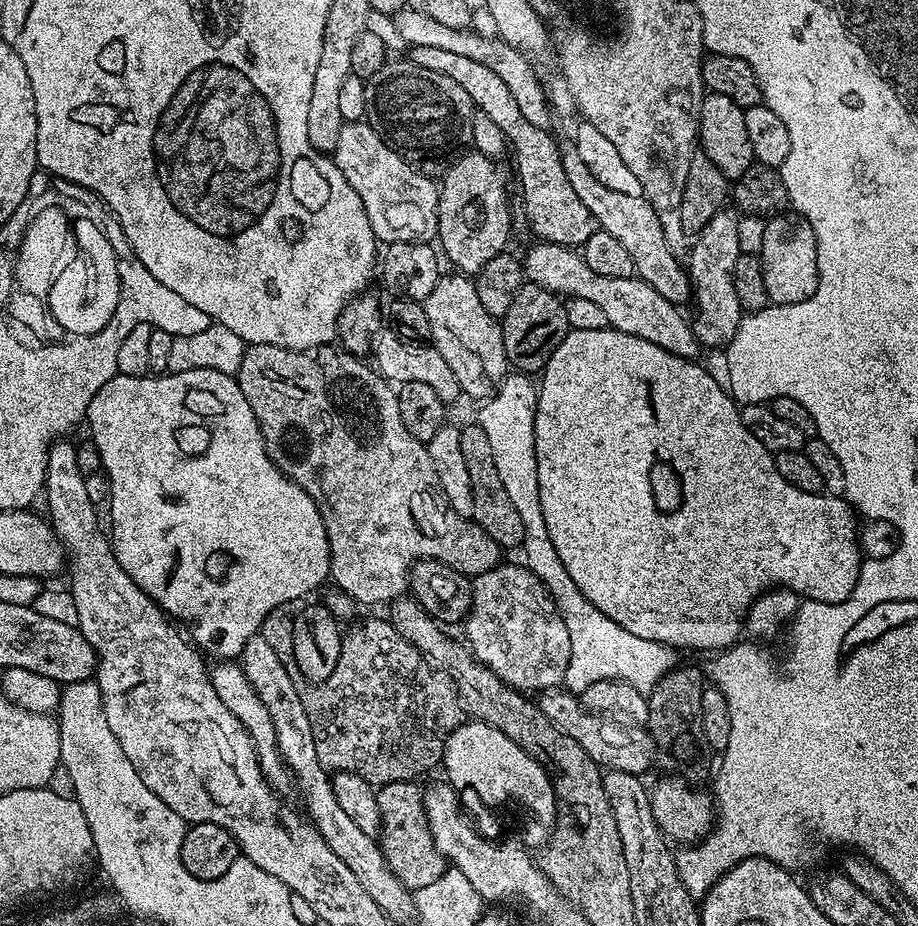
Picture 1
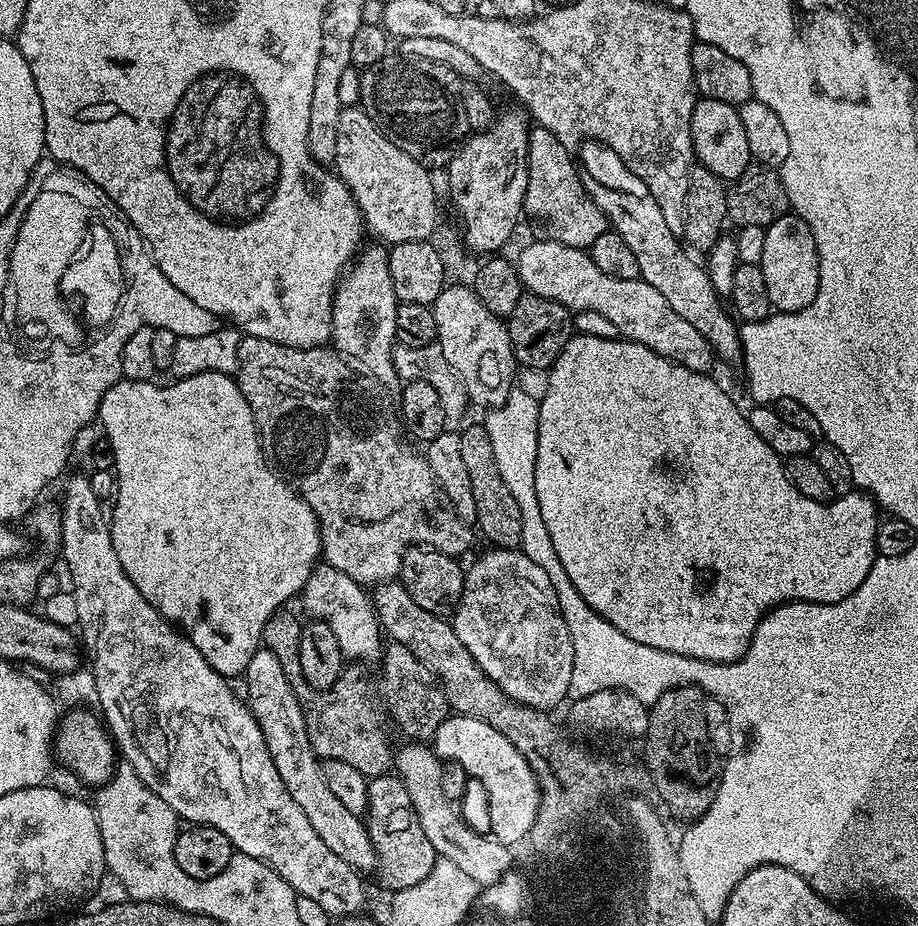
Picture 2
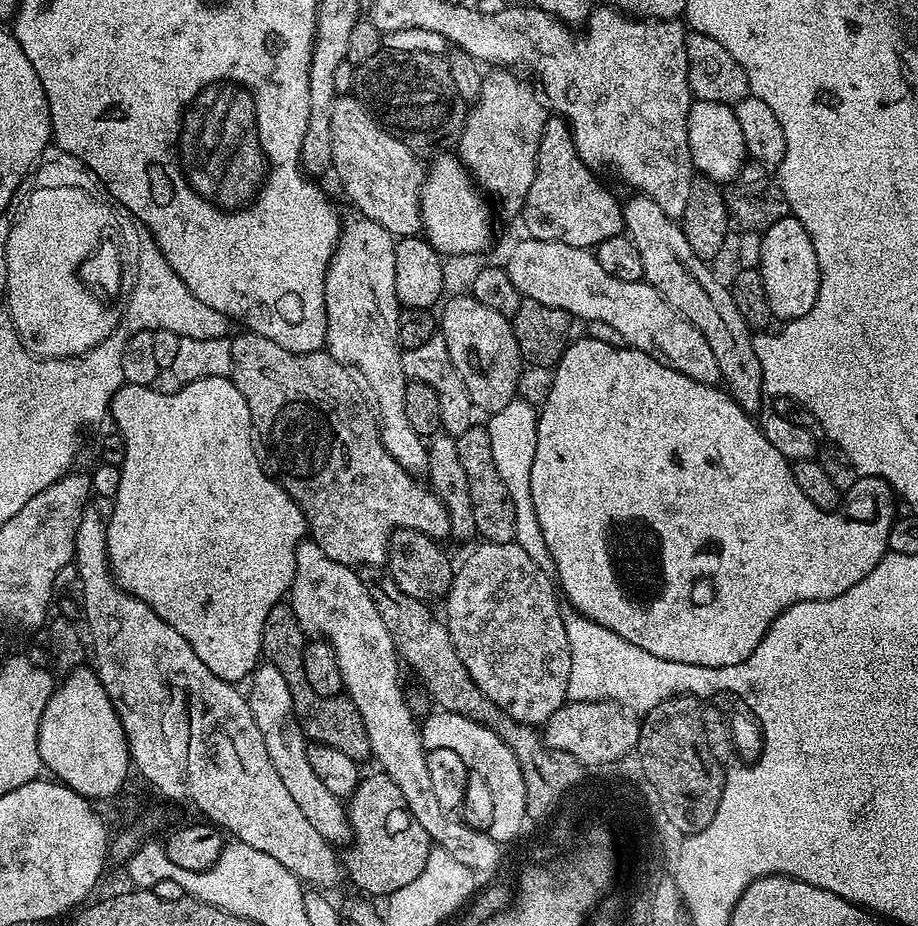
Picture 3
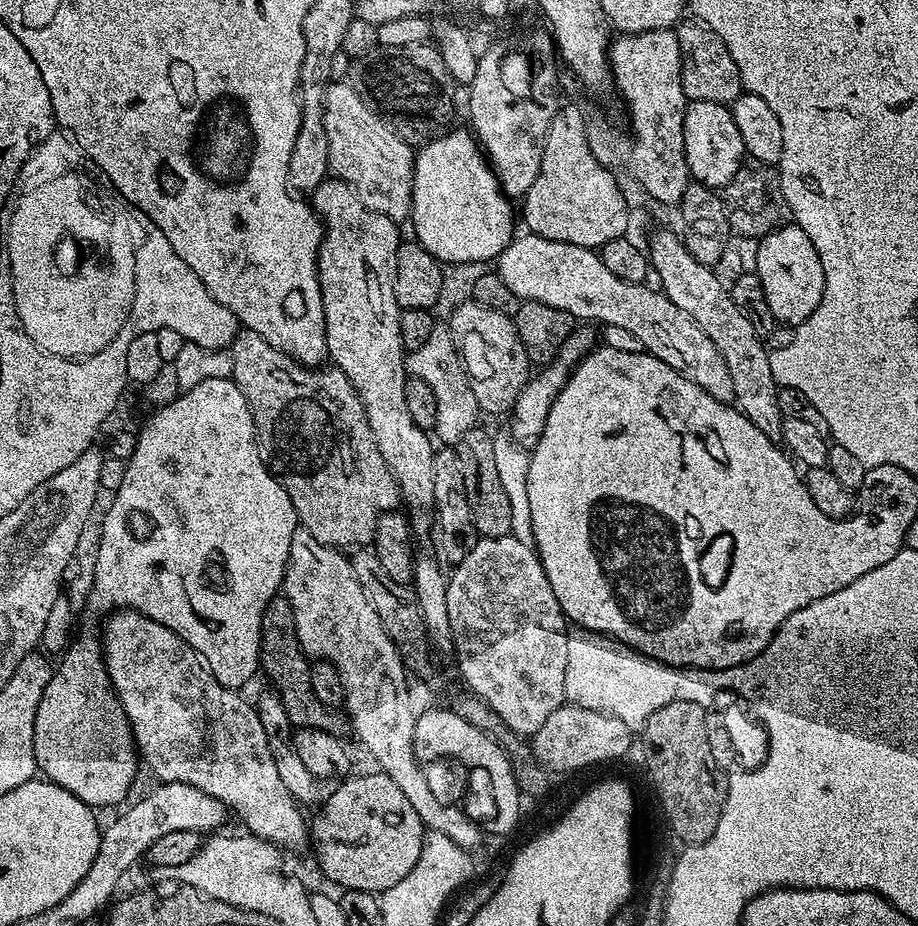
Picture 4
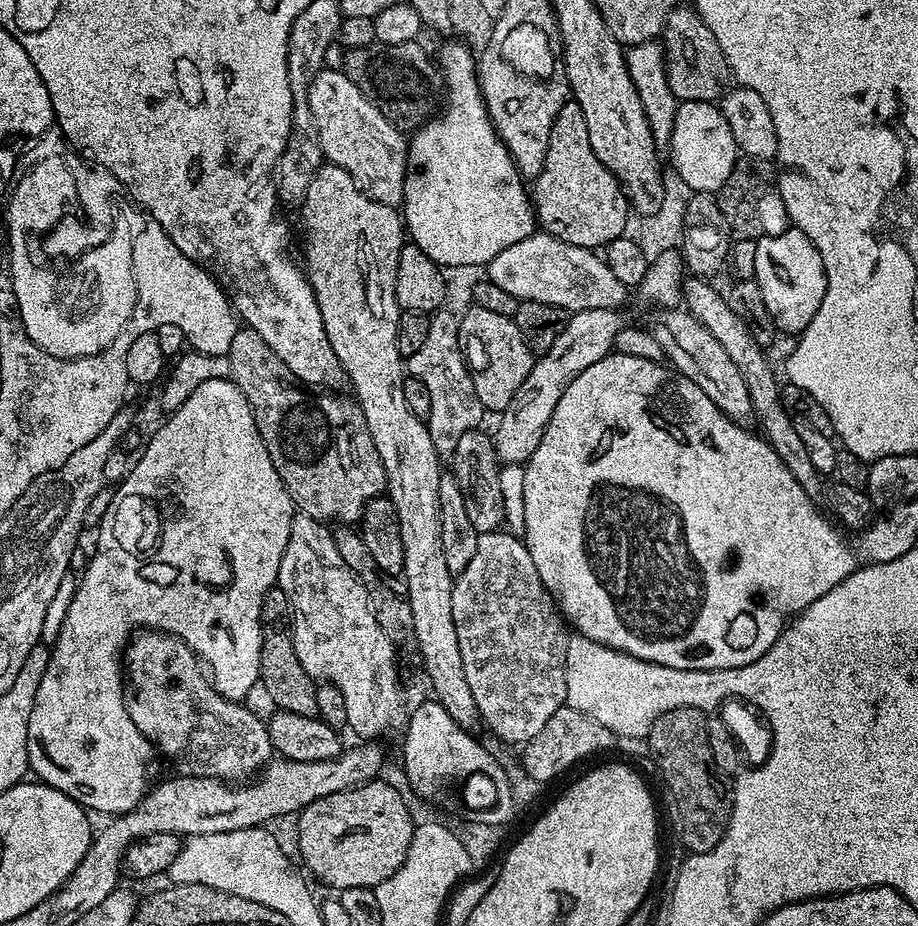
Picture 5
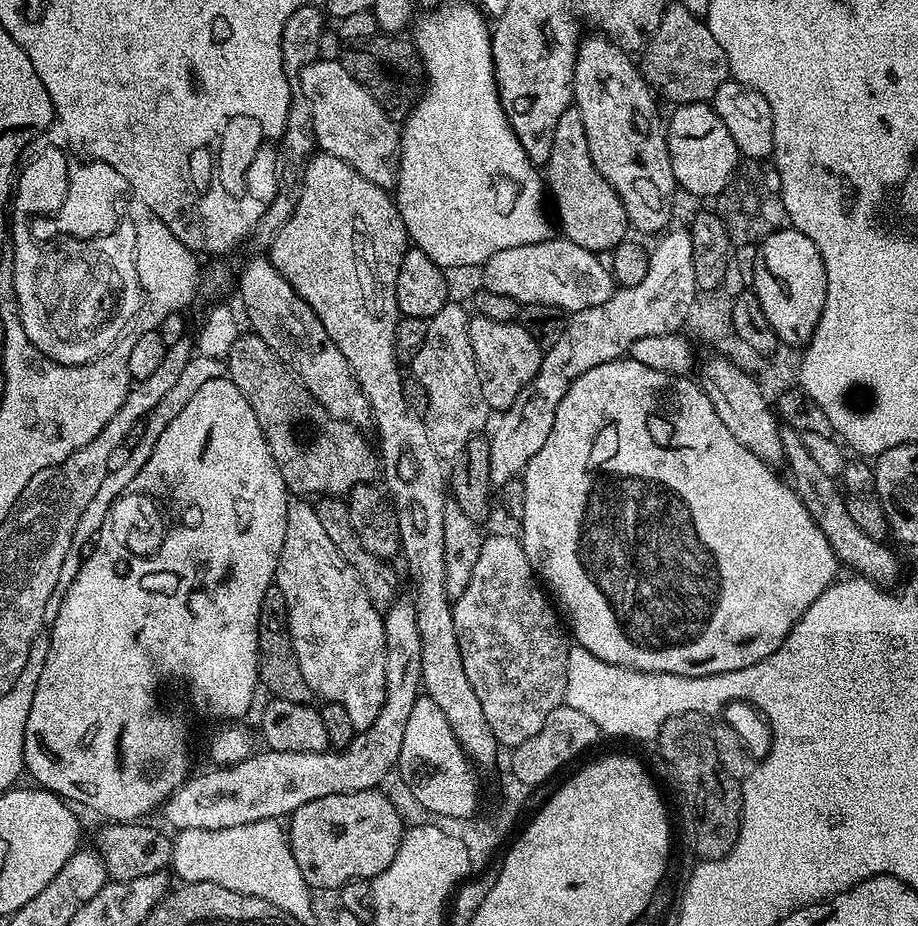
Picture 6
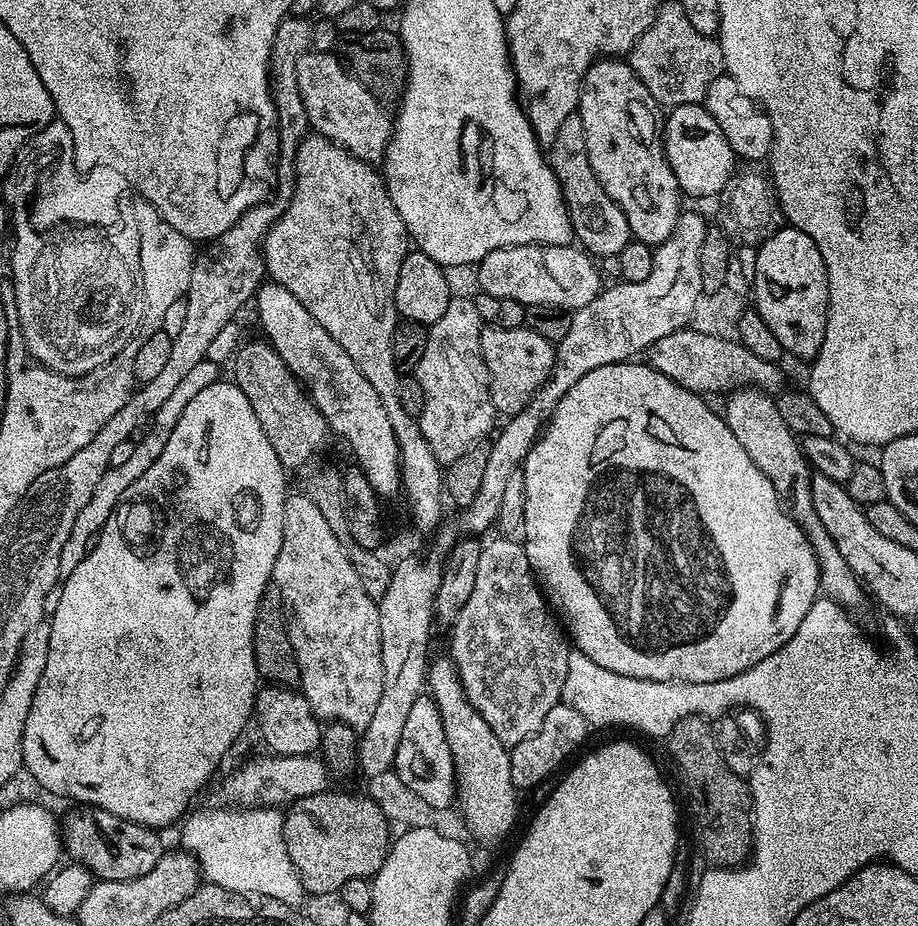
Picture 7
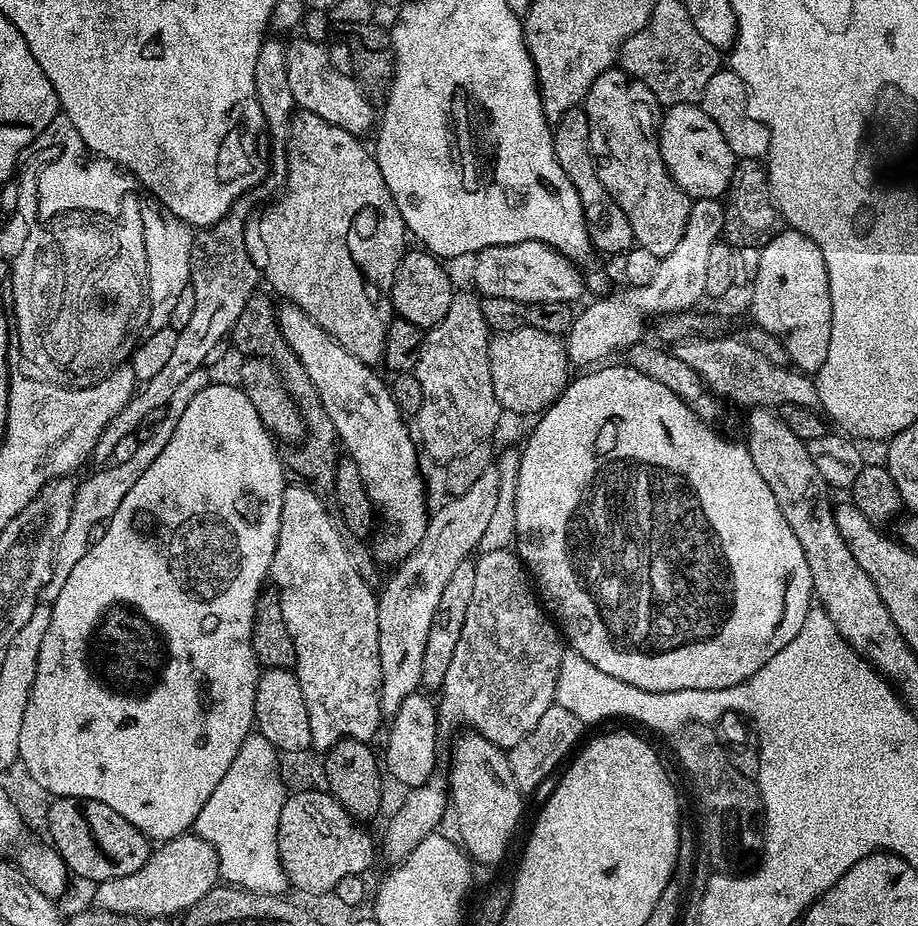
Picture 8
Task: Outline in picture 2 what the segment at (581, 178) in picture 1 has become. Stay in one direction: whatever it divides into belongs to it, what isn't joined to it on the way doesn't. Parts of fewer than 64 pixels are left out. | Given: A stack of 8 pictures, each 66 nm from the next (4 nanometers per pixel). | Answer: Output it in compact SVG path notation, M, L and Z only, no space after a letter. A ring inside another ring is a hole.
M585 177L584 188L595 205L602 210L609 220L611 231L622 234L626 246L634 253L634 259L638 261L640 279L645 280L674 310L674 314L682 314L702 338L712 348L717 357L724 360L741 359L740 351L740 330L733 313L727 308L724 309L721 293L714 290L710 282L705 265L695 260L697 257L682 243L681 237L670 230L670 225L658 210L658 202L647 194L639 191L627 192L623 187L618 190L605 188L599 182ZM640 195L640 196L639 196ZM692 256L693 257L692 257ZM733 320L733 321L732 321Z

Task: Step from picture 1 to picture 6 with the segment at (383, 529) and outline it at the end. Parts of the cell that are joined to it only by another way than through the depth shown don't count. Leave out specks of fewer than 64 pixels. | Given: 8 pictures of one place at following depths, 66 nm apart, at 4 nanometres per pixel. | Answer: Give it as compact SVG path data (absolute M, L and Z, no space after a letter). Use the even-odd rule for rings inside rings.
M241 334L234 342L234 346L230 346L226 357L227 363L227 379L234 382L234 386L238 386L238 390L242 390L242 394L246 394L246 402L250 402L250 410L254 410L254 418L258 418L258 426L262 426L262 434L266 438L266 442L270 446L270 454L274 454L274 462L278 466L278 470L284 479L284 485L288 488L289 493L296 498L344 498L349 492L354 490L354 486L359 484L367 484L375 481L378 476L378 456L368 445L368 440L363 436L361 429L357 425L349 424L346 420L339 420L332 416L326 410L326 406L322 406L313 398L305 389L303 384L297 380L286 365L278 358L278 354L274 354L274 350L270 350L270 346L266 346L266 342L262 342L262 338L258 338L254 334Z

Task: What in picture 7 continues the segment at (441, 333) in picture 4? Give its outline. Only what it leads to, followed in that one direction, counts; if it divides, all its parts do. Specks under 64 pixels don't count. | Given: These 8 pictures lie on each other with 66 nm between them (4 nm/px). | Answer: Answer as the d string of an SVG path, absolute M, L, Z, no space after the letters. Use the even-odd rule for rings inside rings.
M453 295L442 318L428 328L426 350L414 373L424 395L424 409L418 423L434 458L442 466L458 462L466 450L481 443L484 435L493 431L492 423L498 420L482 358L481 327L475 299Z

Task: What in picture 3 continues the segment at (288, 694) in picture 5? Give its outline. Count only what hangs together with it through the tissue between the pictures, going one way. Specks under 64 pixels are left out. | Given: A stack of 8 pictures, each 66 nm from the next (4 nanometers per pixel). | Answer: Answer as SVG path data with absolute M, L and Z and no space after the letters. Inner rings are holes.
M281 602L272 607L270 614L266 614L266 622L262 626L262 646L260 647L260 651L263 659L267 661L267 663L278 666L278 671L281 672L282 678L286 678L286 686L290 686L290 694L294 698L294 714L302 726L305 737L307 737L309 741L317 744L334 746L334 750L342 750L342 754L346 754L352 760L357 762L363 761L363 756L365 755L367 757L369 755L370 745L362 718L358 714L354 702L349 700L347 695L319 696L318 694L314 694L310 682L306 682L306 670L304 669L305 643L306 633L302 630L302 626L294 614L291 603Z

